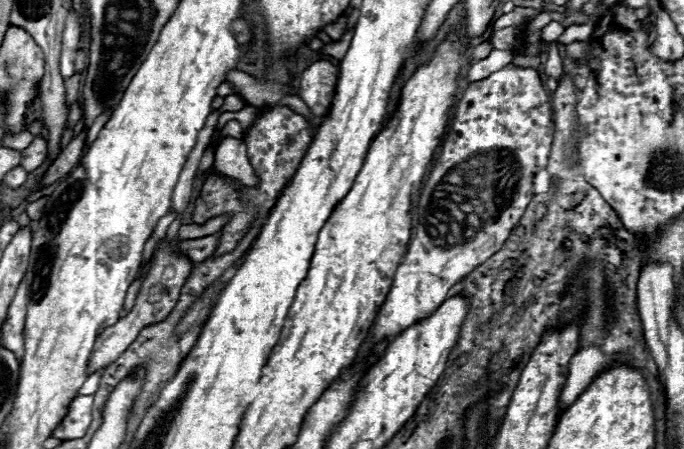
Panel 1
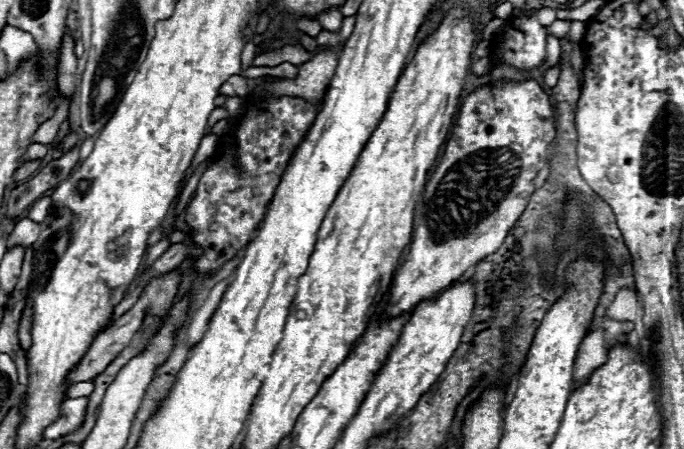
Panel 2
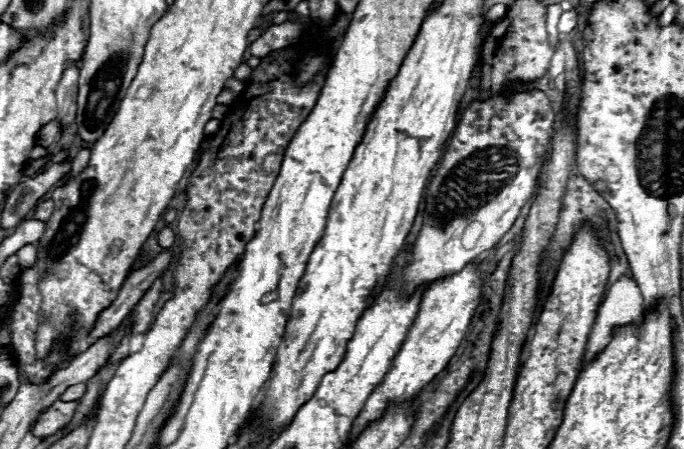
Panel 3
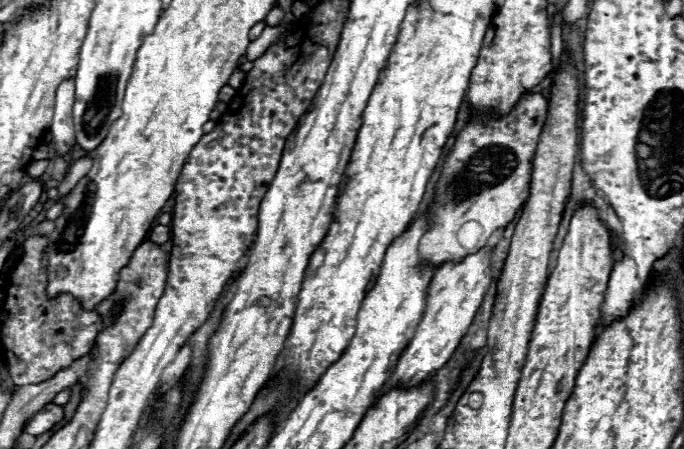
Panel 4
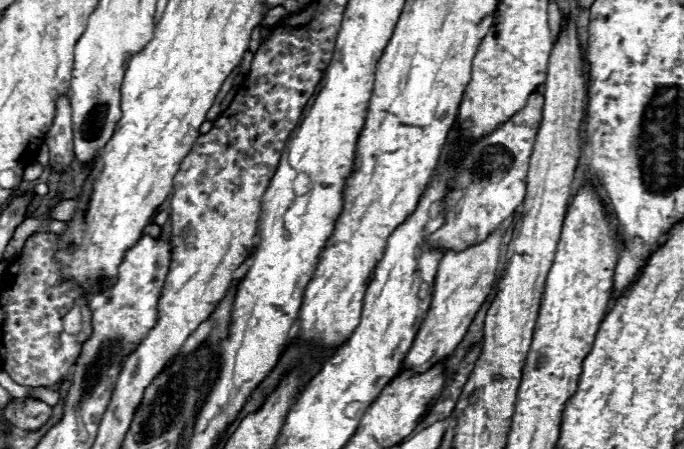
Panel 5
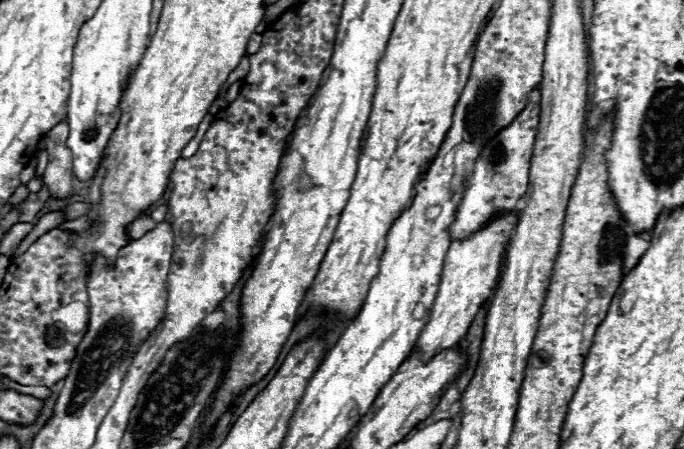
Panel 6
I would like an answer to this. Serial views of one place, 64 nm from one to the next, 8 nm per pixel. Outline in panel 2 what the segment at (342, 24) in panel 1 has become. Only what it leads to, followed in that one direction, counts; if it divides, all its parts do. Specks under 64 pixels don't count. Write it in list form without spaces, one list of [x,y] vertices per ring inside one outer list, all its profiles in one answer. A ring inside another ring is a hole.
[[[332,8],[330,12],[326,12],[326,14],[322,14],[320,16],[320,24],[322,24],[322,28],[324,30],[328,30],[328,32],[338,32],[340,30],[340,26],[342,26],[342,14],[340,14],[340,10],[336,10],[336,8]]]

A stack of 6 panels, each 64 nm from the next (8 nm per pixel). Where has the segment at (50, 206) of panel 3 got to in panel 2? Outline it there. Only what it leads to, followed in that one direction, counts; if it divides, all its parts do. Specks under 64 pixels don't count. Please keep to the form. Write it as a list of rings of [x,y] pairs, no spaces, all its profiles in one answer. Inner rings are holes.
[[[43,196],[38,199],[28,210],[28,218],[35,222],[42,222],[48,215],[48,210],[52,206],[52,199],[48,196]]]

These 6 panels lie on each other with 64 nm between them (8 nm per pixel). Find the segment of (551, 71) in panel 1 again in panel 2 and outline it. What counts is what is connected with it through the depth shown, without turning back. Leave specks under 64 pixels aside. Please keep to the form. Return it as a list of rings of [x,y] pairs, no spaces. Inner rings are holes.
[[[548,36],[548,58],[546,58],[546,68],[554,68],[556,64],[560,64],[560,40],[554,36]]]

